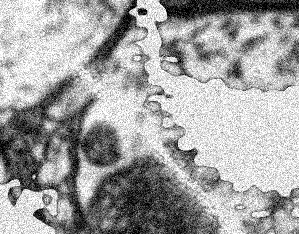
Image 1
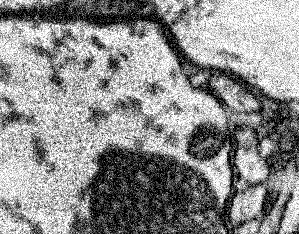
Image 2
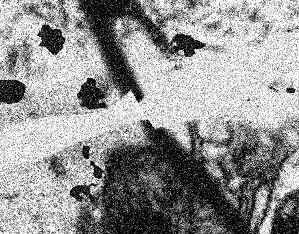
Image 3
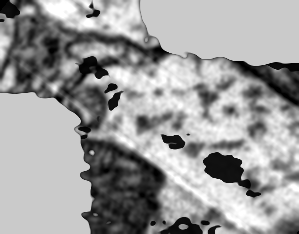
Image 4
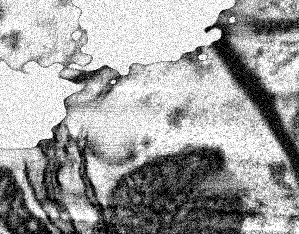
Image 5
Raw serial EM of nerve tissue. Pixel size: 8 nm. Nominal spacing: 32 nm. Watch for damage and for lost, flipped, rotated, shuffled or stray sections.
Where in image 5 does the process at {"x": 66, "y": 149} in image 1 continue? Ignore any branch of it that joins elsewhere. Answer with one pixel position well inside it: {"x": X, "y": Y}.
{"x": 70, "y": 180}

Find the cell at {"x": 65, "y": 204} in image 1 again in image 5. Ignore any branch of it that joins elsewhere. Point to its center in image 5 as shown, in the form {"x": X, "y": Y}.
{"x": 84, "y": 216}

